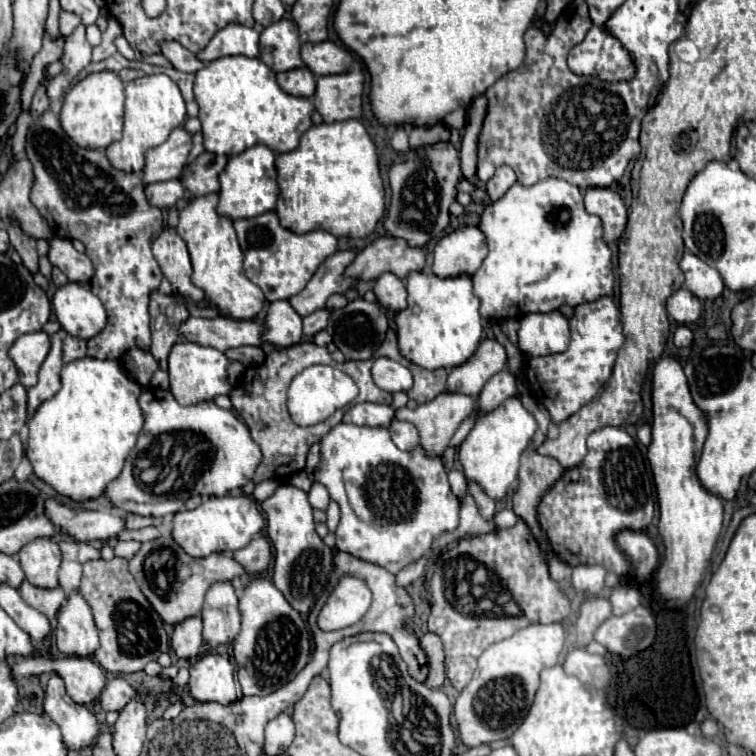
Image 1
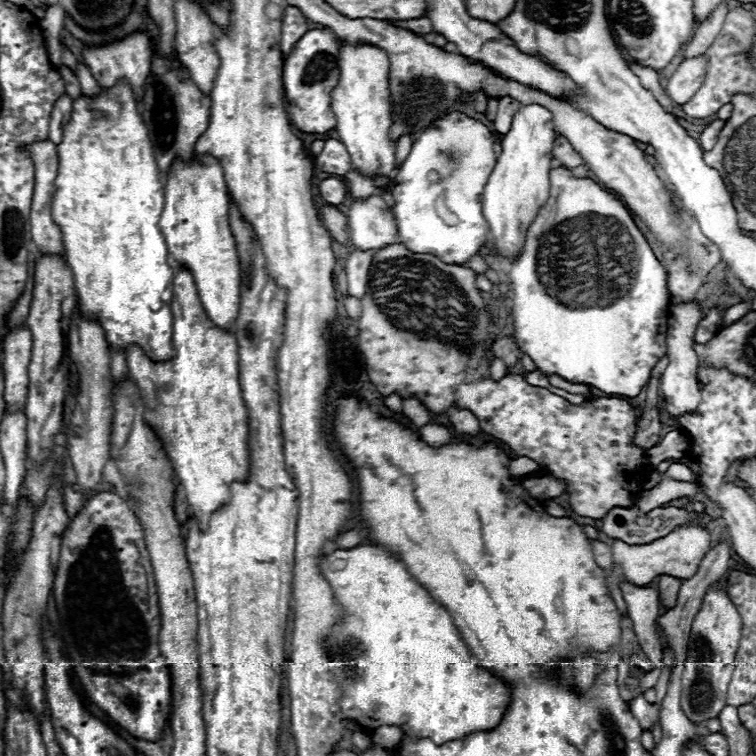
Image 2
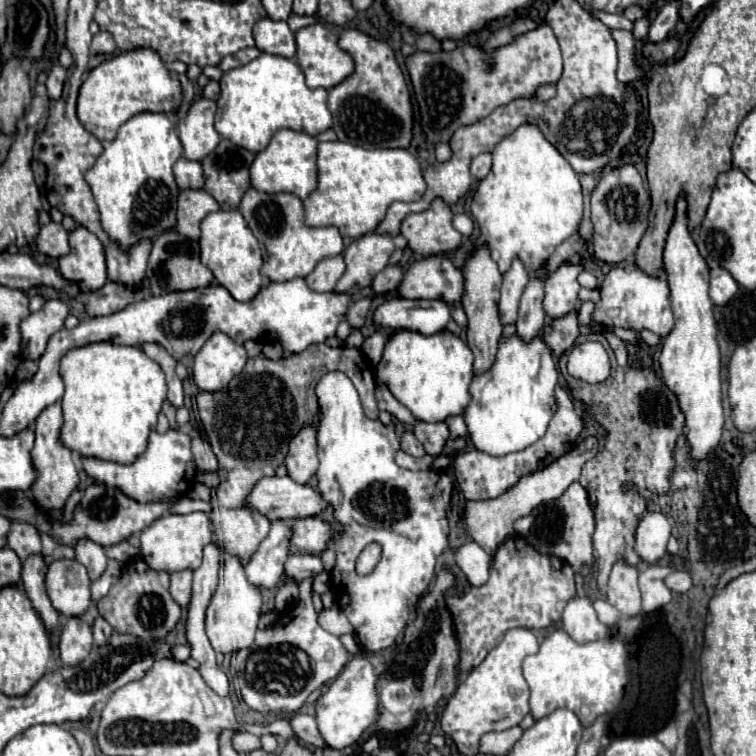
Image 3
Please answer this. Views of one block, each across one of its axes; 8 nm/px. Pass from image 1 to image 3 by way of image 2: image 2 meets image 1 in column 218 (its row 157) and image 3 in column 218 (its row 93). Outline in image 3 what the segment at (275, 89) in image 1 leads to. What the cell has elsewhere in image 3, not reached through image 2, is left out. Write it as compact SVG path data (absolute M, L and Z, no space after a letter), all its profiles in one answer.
M262 54L260 58L228 70L222 80L222 94L216 110L216 130L232 144L250 152L260 152L272 140L280 128L302 130L316 136L332 126L332 114L328 110L328 92L324 88L310 90L306 86L300 66L284 56Z

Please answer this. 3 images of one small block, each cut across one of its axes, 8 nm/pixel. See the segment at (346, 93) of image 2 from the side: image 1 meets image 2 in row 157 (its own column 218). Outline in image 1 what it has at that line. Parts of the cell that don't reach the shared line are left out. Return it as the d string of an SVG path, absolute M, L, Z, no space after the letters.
M178 342L172 346L170 358L168 358L168 374L170 374L170 392L174 398L182 404L196 404L204 400L212 400L218 394L228 394L232 390L232 384L228 380L228 358L224 352L210 348L210 346L200 346L194 342Z

